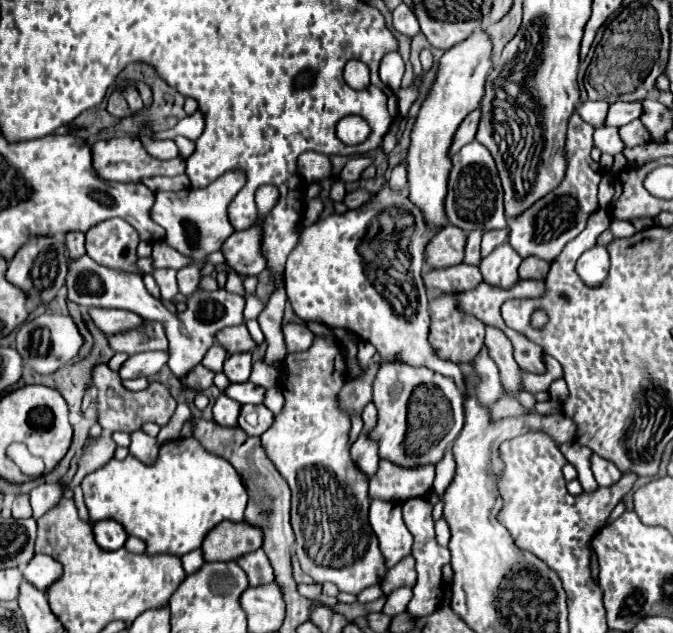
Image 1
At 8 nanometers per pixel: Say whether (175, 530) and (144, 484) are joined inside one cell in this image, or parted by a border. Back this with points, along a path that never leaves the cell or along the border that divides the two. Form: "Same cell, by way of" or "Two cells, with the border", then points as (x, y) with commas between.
Same cell, by way of (177, 523), (154, 504)

